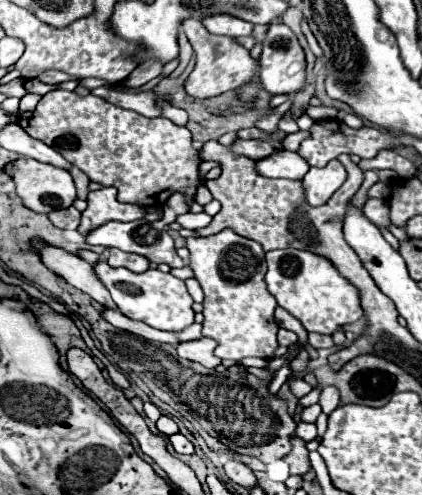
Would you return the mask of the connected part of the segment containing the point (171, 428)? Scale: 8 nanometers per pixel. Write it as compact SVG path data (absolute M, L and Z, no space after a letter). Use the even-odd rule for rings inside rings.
M165 415L159 417L159 421L157 421L157 429L159 429L163 435L167 435L167 437L179 431L179 429L177 429L177 423L175 423L171 417L165 417Z

